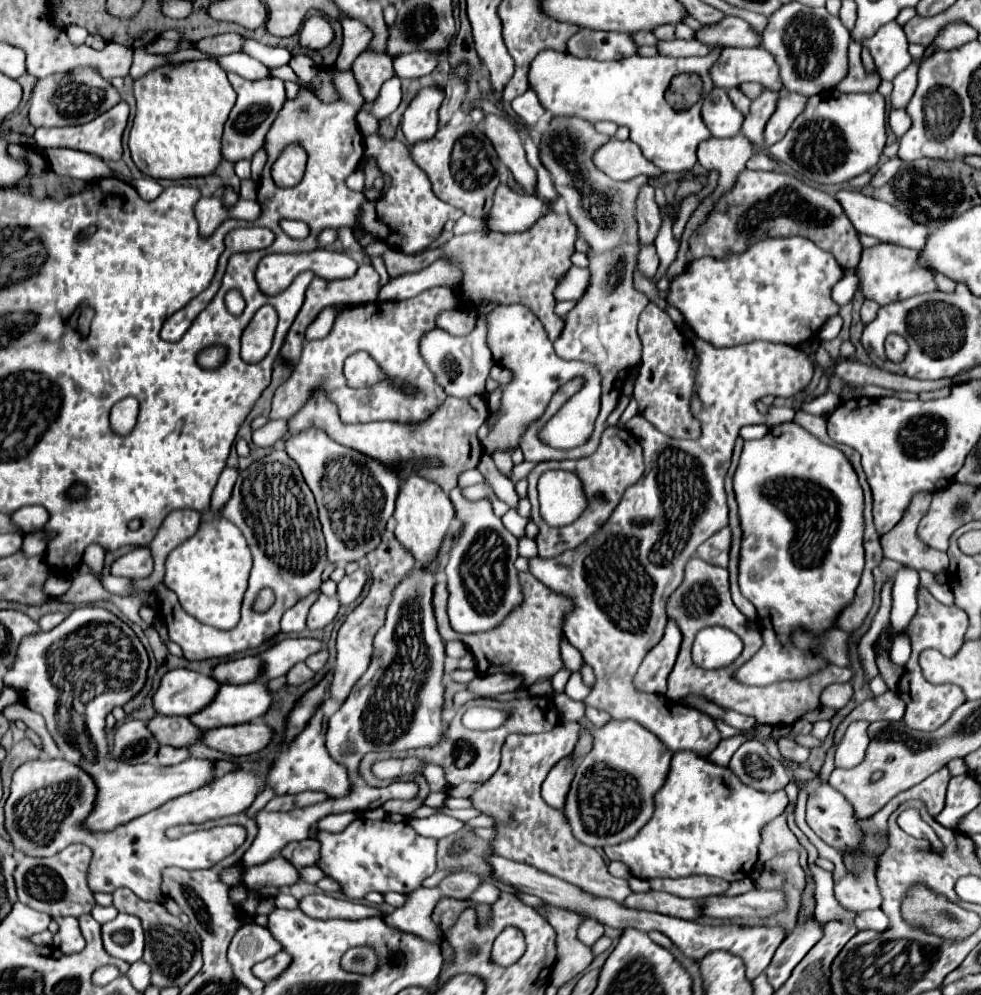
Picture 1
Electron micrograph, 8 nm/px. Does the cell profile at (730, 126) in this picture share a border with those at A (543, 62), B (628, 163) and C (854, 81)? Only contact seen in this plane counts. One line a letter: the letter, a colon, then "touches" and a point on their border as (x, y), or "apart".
A: touches (705, 123)
B: apart
C: apart

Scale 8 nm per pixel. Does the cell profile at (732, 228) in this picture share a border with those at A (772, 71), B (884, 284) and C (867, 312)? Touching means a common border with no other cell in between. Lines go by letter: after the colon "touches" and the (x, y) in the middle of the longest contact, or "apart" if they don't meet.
A: apart
B: touches (860, 257)
C: apart

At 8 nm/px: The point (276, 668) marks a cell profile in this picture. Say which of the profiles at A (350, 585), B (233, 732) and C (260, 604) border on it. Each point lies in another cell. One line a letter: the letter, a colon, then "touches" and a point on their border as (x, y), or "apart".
A: apart
B: apart
C: apart

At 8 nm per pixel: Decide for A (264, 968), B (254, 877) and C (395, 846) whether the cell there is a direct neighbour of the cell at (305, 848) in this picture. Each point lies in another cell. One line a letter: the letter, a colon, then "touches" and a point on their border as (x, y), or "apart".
A: apart
B: touches (290, 861)
C: touches (319, 850)

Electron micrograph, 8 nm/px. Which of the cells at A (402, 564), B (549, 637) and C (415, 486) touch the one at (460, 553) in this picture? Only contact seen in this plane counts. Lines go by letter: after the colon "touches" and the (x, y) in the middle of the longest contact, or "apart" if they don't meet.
A: apart
B: touches (506, 617)
C: touches (453, 507)

